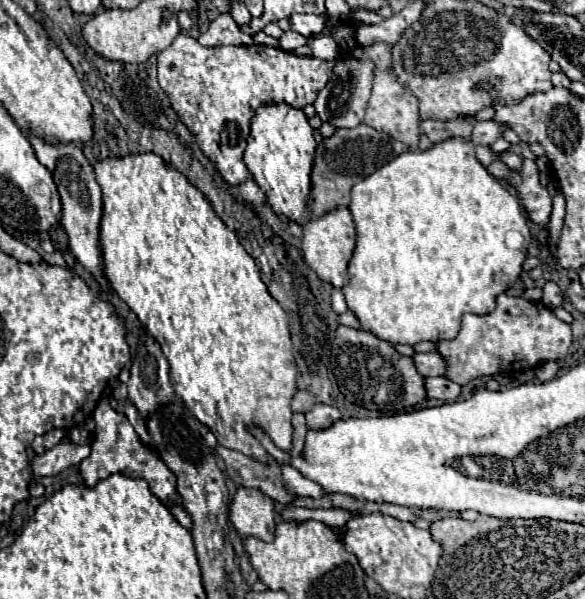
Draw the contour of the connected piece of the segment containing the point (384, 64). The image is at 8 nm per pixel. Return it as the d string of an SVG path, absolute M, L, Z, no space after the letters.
M374 43L370 47L356 47L350 53L344 53L350 57L358 57L358 59L372 59L376 65L374 71L374 87L372 87L372 99L368 101L368 109L366 109L366 117L364 123L374 127L376 131L384 131L390 137L406 143L412 151L418 149L418 141L420 141L420 117L418 117L418 103L416 99L406 91L406 87L402 87L400 83L394 81L394 73L390 71L390 47L386 43Z

